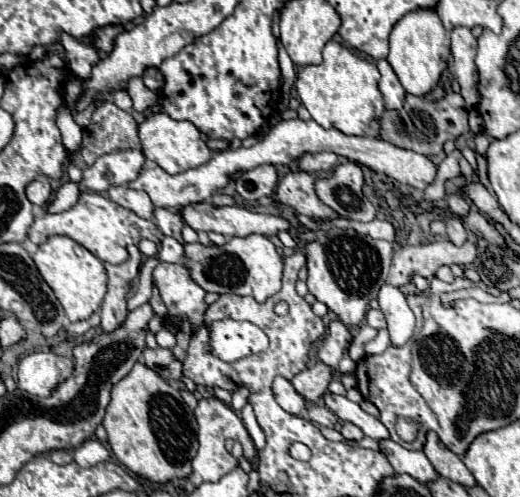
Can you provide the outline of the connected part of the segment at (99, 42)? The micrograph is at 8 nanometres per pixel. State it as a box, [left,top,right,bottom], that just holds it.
[91,25,123,53]

